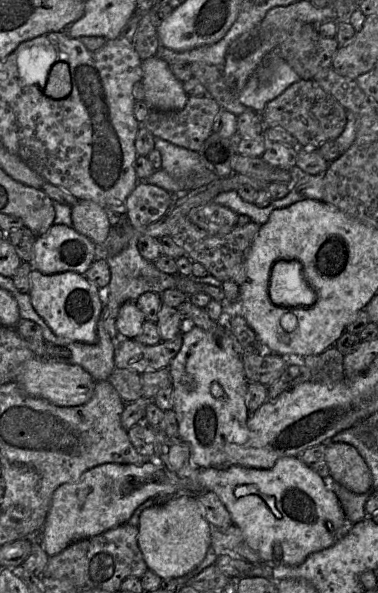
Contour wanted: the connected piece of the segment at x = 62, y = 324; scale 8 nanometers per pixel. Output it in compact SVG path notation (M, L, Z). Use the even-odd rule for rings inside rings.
M32 270L29 274L30 300L38 315L59 337L93 344L97 340L97 323L103 310L103 292L84 275L61 272L51 275Z

